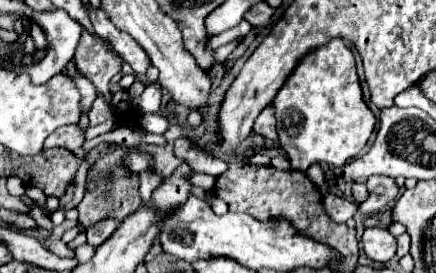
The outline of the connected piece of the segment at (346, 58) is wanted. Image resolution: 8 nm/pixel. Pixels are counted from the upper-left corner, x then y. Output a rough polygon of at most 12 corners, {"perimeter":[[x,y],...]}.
{"perimeter":[[341,39],[273,99],[295,171],[343,167],[375,129]]}

